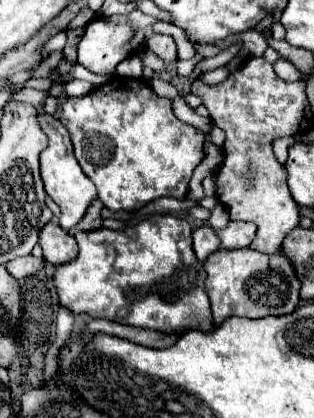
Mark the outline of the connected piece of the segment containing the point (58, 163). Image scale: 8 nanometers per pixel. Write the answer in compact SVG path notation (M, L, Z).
M39 113L37 119L39 119L41 129L49 137L49 147L41 153L41 179L43 179L43 185L45 185L45 193L59 205L61 227L65 231L69 231L71 227L75 227L81 221L81 217L87 213L91 201L97 197L95 195L95 185L81 171L81 167L79 167L79 163L73 155L73 145L71 145L71 139L69 139L69 131L61 125L61 121L57 121L51 115L43 115L43 113Z

